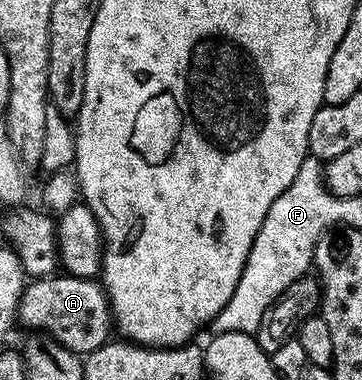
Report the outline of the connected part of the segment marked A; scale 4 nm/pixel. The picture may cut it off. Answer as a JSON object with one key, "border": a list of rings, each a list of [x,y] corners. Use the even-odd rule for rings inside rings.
{"border":[[[66,272],[56,273],[50,278],[37,278],[24,285],[17,322],[20,327],[28,326],[28,331],[47,334],[80,356],[92,354],[113,334],[111,304],[106,290],[96,279],[74,278]]]}

